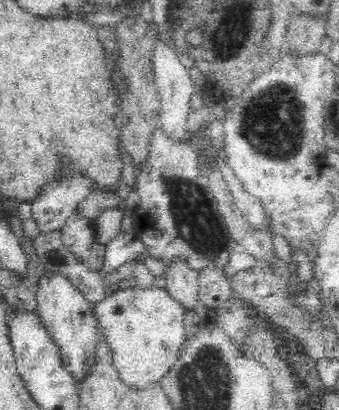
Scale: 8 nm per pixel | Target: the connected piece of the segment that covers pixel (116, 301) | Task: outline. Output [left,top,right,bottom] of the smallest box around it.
[93,285,187,386]

